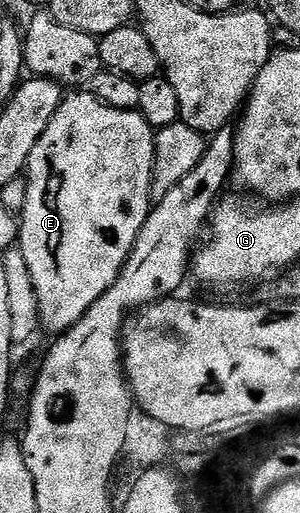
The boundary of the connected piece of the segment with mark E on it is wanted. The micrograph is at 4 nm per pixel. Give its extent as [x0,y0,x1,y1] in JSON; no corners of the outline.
[18,92,154,336]

